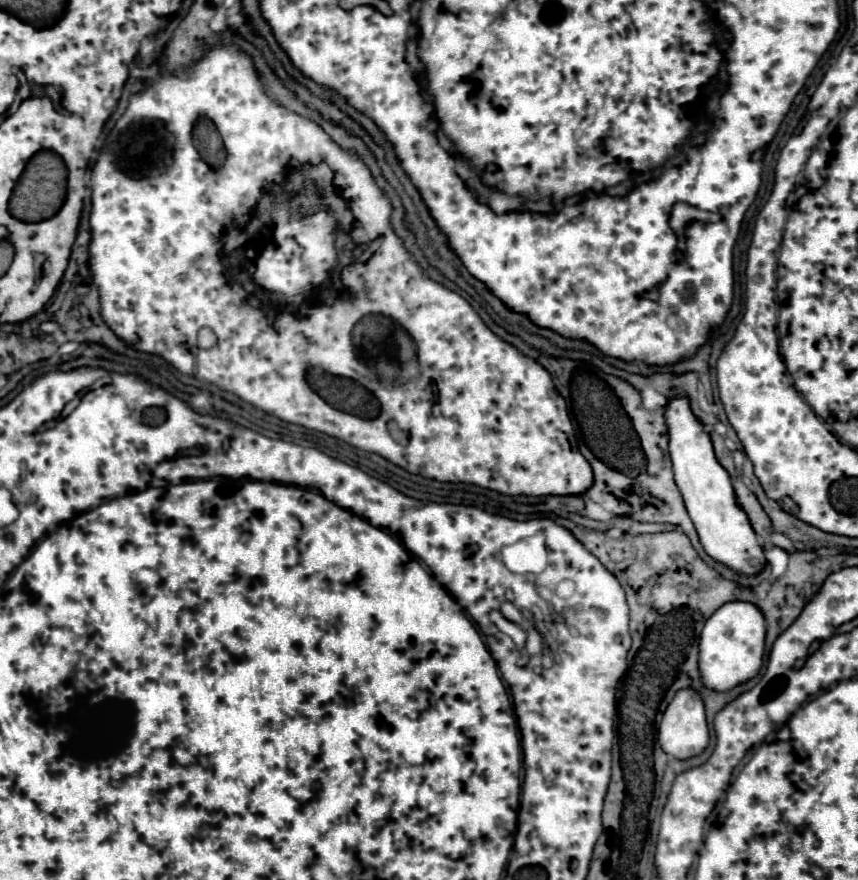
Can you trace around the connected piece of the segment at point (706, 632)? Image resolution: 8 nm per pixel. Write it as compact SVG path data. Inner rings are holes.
M733 601L717 609L705 623L699 639L699 673L705 687L713 691L731 691L733 687L753 679L765 653L765 619L753 603Z

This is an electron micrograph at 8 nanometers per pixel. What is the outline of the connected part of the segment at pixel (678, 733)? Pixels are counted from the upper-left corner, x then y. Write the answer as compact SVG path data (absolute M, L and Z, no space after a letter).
M681 689L675 695L659 725L659 745L661 749L665 749L667 755L675 759L691 759L705 751L705 747L709 745L709 729L705 721L705 707L699 693L695 693L693 689Z

